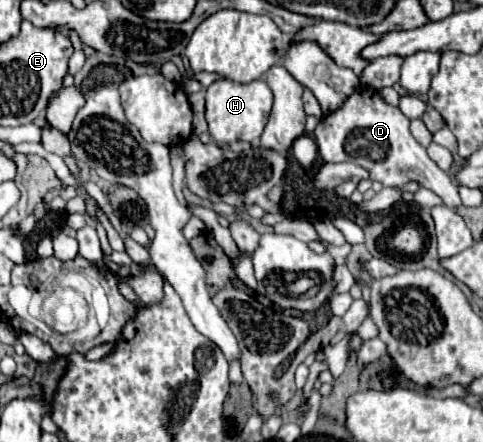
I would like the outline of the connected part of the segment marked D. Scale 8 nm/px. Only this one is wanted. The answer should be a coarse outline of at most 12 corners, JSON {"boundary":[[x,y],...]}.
{"boundary":[[375,90],[317,124],[319,156],[383,186],[415,180],[449,208],[457,186]]}

